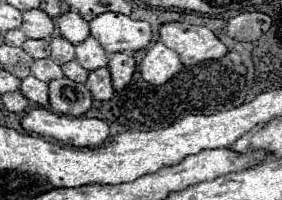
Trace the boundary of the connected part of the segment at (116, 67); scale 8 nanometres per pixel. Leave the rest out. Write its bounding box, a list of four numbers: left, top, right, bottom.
[107,52,135,92]

